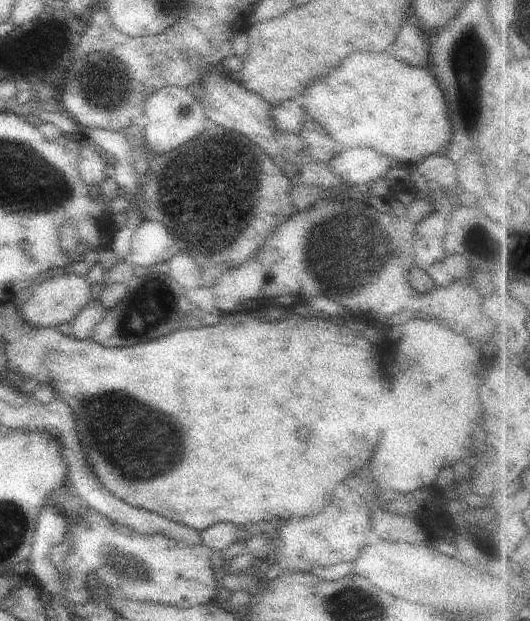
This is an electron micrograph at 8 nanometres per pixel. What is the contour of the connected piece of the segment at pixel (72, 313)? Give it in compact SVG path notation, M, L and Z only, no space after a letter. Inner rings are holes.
M60 270L54 277L48 277L42 283L34 284L31 289L34 291L32 297L19 307L25 323L38 328L58 328L61 324L71 324L76 320L82 309L90 303L96 287L90 285L84 276L80 277Z

